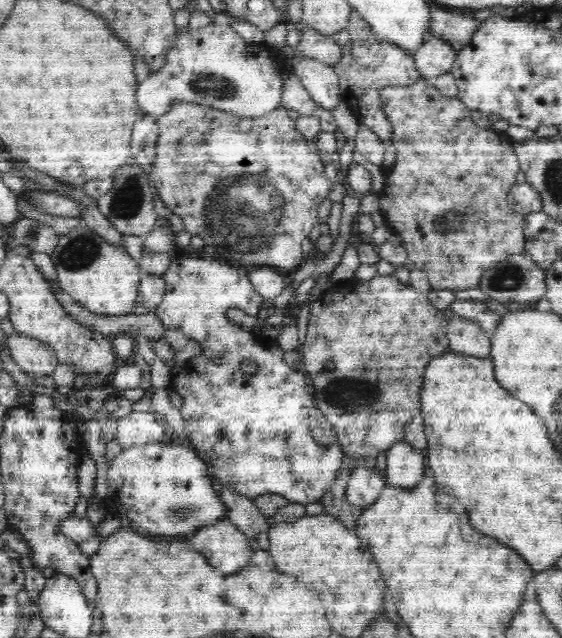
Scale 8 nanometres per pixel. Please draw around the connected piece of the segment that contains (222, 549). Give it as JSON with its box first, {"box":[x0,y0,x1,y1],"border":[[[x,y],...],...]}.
{"box":[186,519,253,575],"border":[[[228,519],[201,527],[186,539],[192,541],[193,550],[204,555],[205,561],[224,575],[235,574],[251,564],[253,551],[247,535]]]}

